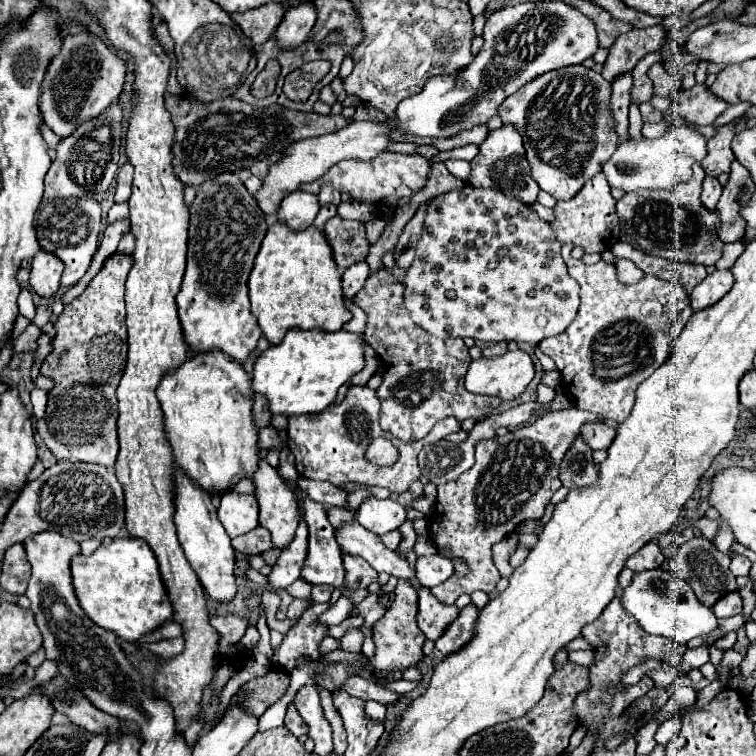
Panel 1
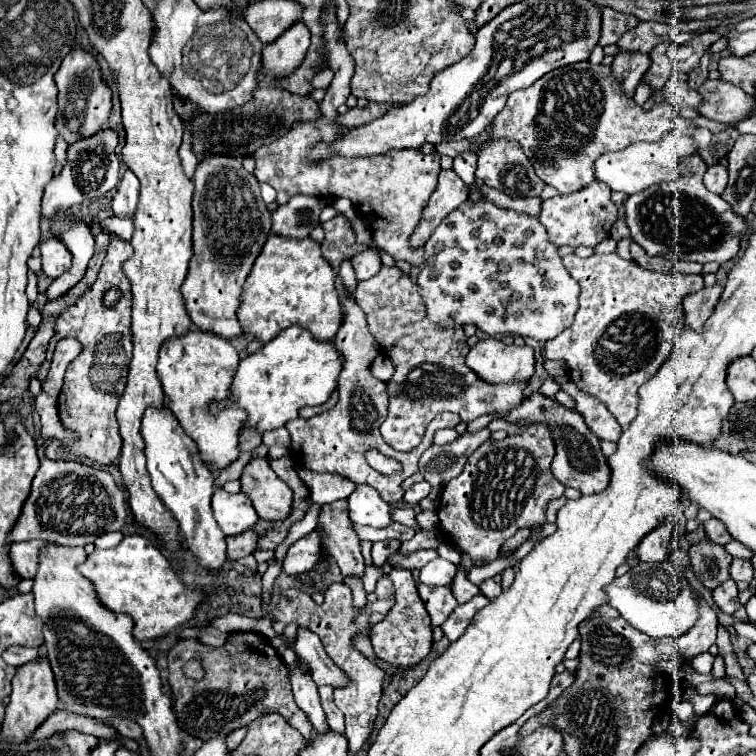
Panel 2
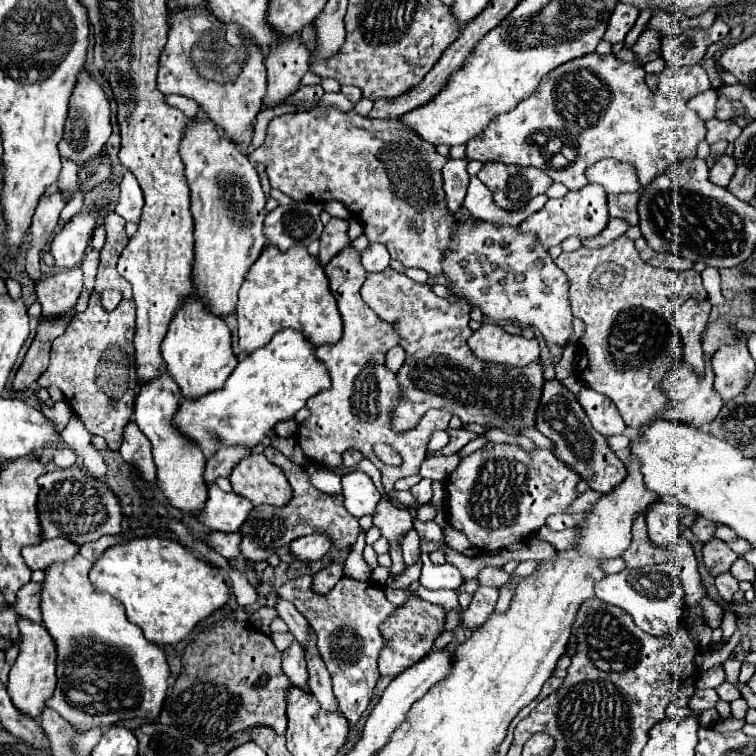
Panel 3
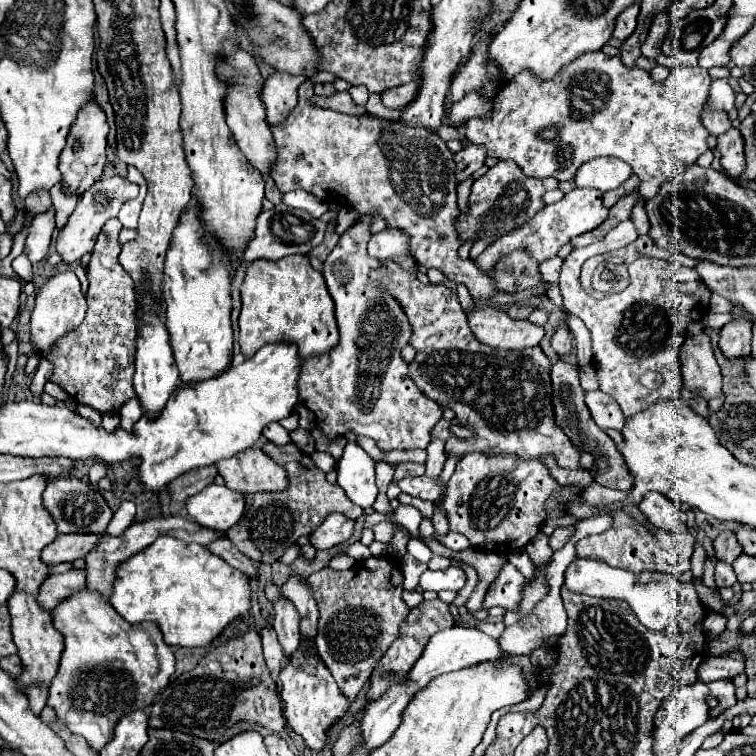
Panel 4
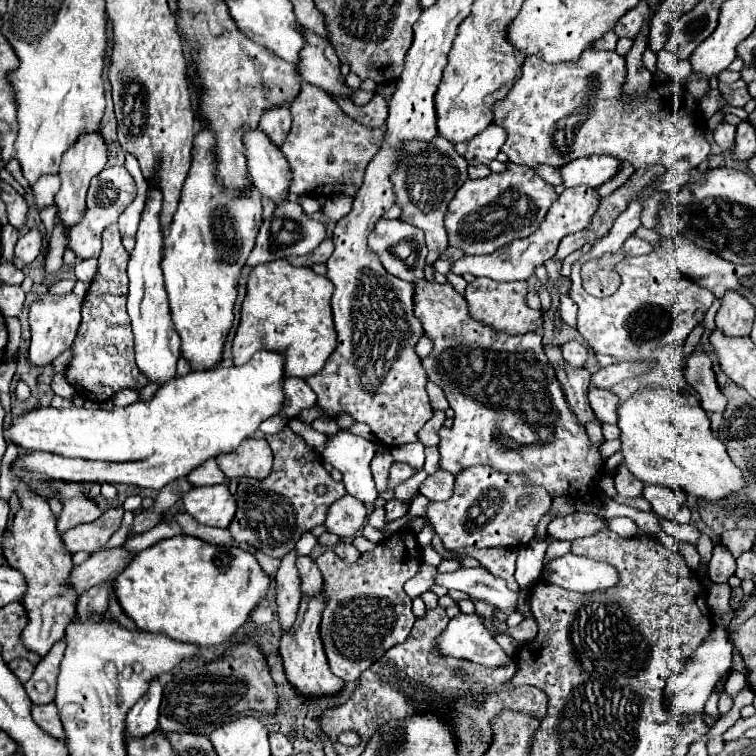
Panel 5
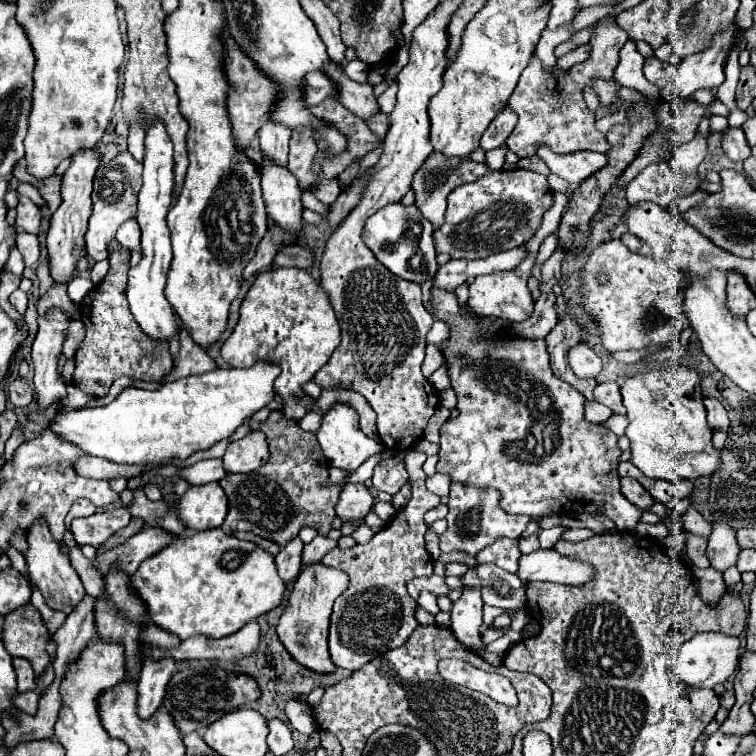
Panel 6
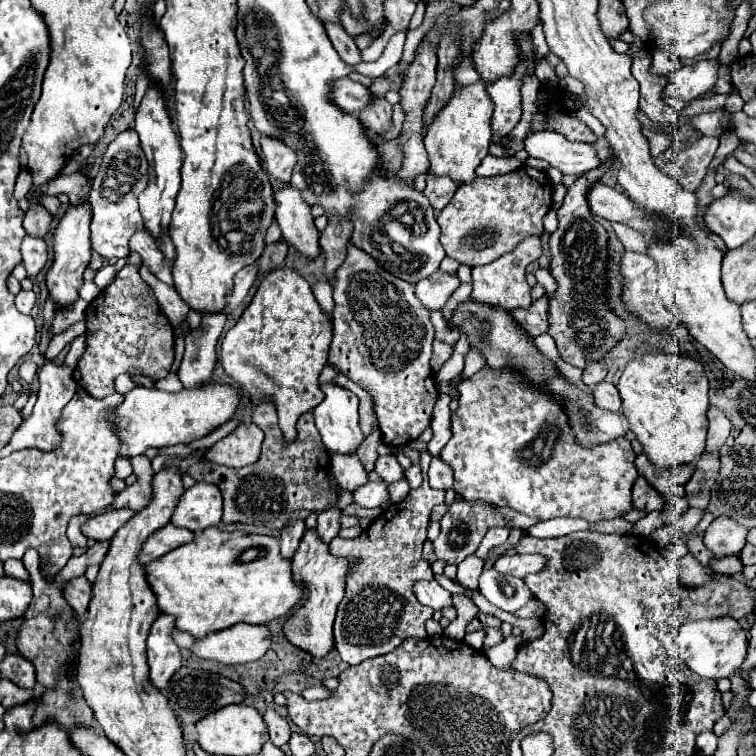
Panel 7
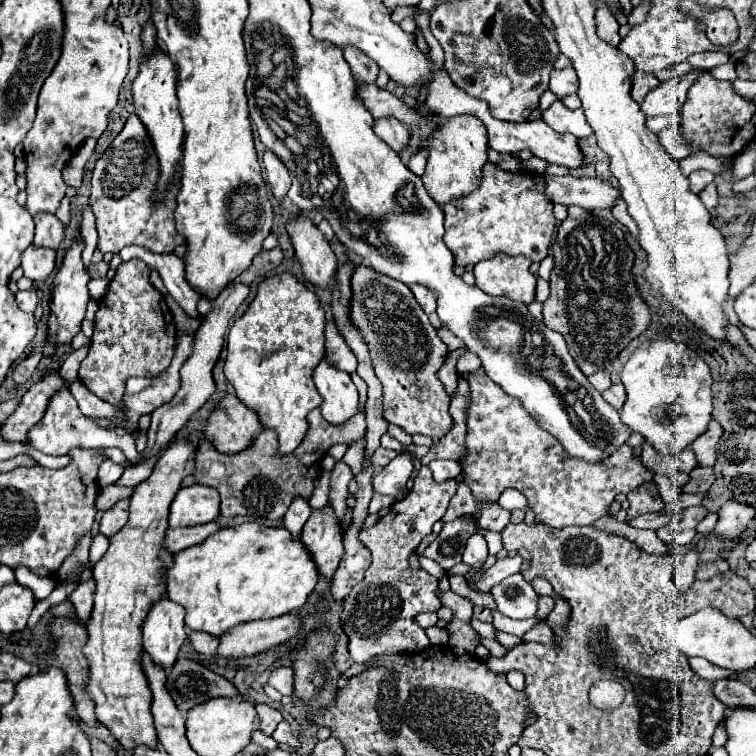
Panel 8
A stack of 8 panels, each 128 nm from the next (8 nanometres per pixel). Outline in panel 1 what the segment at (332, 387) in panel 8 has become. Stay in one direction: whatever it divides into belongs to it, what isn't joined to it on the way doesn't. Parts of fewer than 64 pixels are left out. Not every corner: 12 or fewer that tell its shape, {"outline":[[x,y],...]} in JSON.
{"outline":[[372,498],[356,520],[378,536],[398,530],[406,510],[396,500]]}

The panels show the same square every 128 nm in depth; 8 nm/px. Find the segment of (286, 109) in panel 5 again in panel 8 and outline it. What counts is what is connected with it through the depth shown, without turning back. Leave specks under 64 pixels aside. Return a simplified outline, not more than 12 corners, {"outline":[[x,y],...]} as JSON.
{"outline":[[270,150],[264,152],[266,182],[278,202],[290,188],[284,162]]}

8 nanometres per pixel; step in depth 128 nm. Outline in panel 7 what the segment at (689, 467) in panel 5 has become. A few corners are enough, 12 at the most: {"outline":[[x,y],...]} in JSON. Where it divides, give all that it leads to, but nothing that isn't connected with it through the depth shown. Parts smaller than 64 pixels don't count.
{"outline":[[642,354],[618,390],[660,470],[706,446],[708,378],[686,356]]}

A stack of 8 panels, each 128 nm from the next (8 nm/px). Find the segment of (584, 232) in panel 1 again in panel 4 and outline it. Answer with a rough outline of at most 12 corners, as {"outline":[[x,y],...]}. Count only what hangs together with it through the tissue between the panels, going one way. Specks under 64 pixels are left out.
{"outline":[[574,188],[500,236],[474,264],[490,272],[516,248],[544,262],[608,216],[602,192]]}

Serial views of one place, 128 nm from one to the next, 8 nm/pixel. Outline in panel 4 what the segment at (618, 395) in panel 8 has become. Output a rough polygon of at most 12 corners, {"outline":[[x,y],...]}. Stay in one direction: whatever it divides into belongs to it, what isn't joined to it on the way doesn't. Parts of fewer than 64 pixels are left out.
{"outline":[[586,392],[600,430],[622,430],[620,406],[604,392]]}

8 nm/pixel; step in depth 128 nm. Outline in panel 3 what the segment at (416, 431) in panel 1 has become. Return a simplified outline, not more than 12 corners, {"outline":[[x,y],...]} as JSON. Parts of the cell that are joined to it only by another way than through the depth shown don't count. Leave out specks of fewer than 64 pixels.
{"outline":[[390,266],[360,294],[406,360],[396,432],[432,408],[534,426],[540,362],[480,364],[470,308]]}

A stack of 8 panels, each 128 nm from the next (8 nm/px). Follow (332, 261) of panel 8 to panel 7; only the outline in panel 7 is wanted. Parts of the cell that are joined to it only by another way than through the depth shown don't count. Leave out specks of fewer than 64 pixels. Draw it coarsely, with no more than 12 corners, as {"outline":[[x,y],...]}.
{"outline":[[286,186],[274,194],[284,240],[304,256],[320,254],[310,206]]}

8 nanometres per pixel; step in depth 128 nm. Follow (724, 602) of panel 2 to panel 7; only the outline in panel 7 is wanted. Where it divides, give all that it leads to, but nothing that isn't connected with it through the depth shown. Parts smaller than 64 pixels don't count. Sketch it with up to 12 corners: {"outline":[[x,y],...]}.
{"outline":[[728,516],[706,528],[704,544],[720,560],[738,556],[746,528]]}

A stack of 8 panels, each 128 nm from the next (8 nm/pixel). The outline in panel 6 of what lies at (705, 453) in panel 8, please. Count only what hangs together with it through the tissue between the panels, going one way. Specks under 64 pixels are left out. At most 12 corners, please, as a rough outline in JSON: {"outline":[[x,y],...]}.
{"outline":[[704,398],[710,428],[728,430],[728,412],[716,398]]}

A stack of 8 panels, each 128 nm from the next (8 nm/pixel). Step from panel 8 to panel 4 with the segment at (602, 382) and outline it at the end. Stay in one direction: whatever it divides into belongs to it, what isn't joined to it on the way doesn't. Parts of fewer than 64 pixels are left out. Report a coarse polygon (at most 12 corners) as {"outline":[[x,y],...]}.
{"outline":[[556,328],[550,344],[554,352],[568,354],[572,350],[572,334]]}

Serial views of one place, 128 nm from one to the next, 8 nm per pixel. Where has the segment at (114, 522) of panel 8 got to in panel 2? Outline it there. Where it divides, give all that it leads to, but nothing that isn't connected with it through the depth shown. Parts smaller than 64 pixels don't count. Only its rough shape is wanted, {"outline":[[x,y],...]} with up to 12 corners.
{"outline":[[44,540],[10,546],[12,572],[20,578],[36,574]]}

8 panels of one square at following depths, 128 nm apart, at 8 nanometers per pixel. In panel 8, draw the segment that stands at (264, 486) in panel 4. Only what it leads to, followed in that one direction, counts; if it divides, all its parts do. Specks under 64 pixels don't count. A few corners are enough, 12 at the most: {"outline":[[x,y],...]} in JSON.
{"outline":[[226,396],[204,434],[220,454],[248,450],[264,426],[252,408]]}

